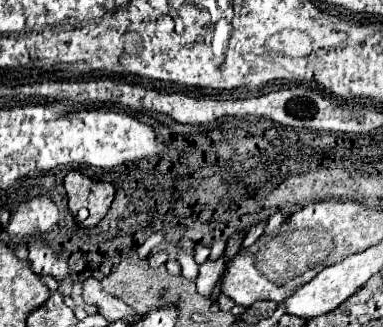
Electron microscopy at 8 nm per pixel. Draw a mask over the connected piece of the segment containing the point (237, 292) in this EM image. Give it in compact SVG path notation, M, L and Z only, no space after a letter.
M249 246L227 262L221 292L245 308L257 300L273 300L279 304L301 284L313 280L317 272L319 270L307 270L307 274L303 274L303 278L295 278L295 282L271 282L271 278L263 278L263 274L255 270L255 250Z

